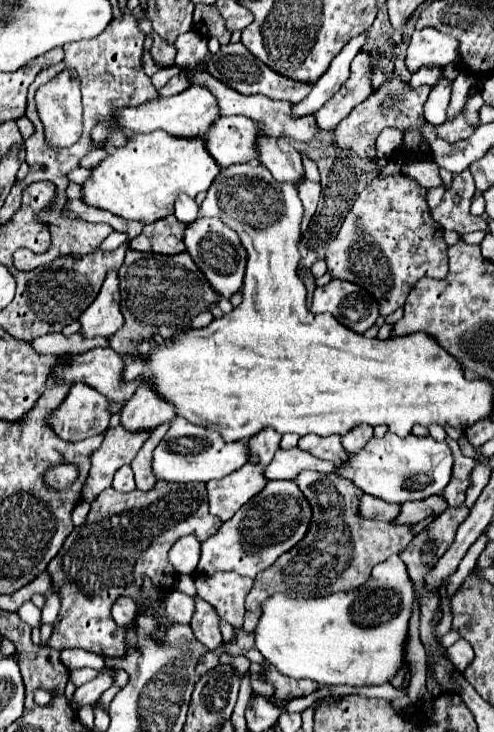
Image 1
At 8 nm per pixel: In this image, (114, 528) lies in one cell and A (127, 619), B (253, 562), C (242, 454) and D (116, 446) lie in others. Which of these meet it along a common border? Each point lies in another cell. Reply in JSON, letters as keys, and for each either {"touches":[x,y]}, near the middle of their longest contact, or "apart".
{"A":{"touches":[115,603]},"B":{"touches":[213,533]},"C":{"touches":[181,482]},"D":{"touches":[100,494]}}

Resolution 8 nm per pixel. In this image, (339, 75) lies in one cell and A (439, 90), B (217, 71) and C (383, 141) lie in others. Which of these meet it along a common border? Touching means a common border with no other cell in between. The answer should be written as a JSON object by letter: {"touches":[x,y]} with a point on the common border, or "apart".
{"A":"apart","B":{"touches":[305,95]},"C":"apart"}

